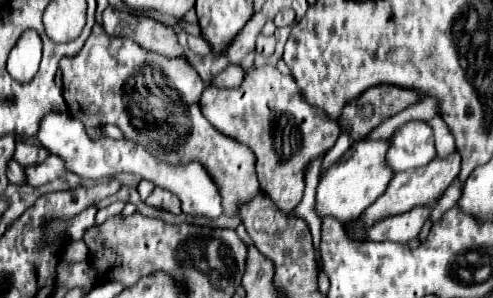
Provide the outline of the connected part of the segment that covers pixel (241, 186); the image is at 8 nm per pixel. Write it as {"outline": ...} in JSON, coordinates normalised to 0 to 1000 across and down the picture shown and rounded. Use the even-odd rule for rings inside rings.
{"outline":[[[191,81],[187,114],[170,141],[166,168],[150,188],[122,201],[126,235],[126,315],[138,349],[138,376],[146,376],[174,423],[239,423],[260,470],[288,483],[296,503],[312,490],[312,530],[341,550],[373,550],[385,537],[418,557],[426,591],[438,604],[450,691],[458,718],[483,718],[483,691],[511,671],[523,651],[523,604],[515,570],[515,517],[495,483],[450,456],[406,376],[406,322],[414,282],[398,235],[373,195],[333,195],[312,174],[288,168],[280,148],[243,121],[215,121],[203,81]],[[288,228],[325,228],[341,262],[353,315],[341,329],[312,329],[296,309],[284,322],[268,302],[264,262],[272,242]]]}

